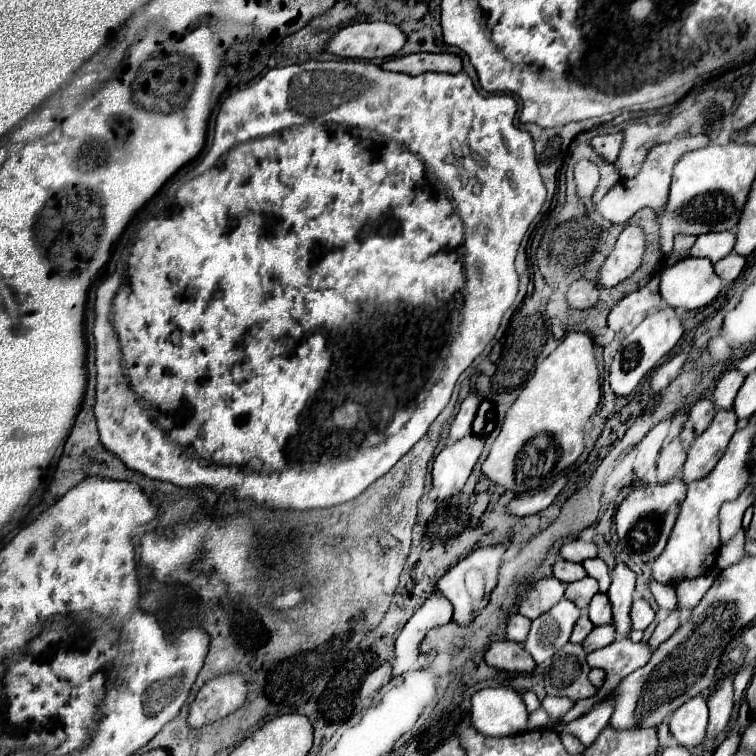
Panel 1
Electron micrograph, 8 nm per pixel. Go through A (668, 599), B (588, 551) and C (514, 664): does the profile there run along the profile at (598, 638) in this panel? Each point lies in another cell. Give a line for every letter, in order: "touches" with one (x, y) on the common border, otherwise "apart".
A: apart
B: apart
C: apart

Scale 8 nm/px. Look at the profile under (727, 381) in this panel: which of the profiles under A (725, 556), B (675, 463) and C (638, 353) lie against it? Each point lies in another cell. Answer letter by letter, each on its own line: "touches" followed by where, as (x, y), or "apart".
A: apart
B: apart
C: apart

